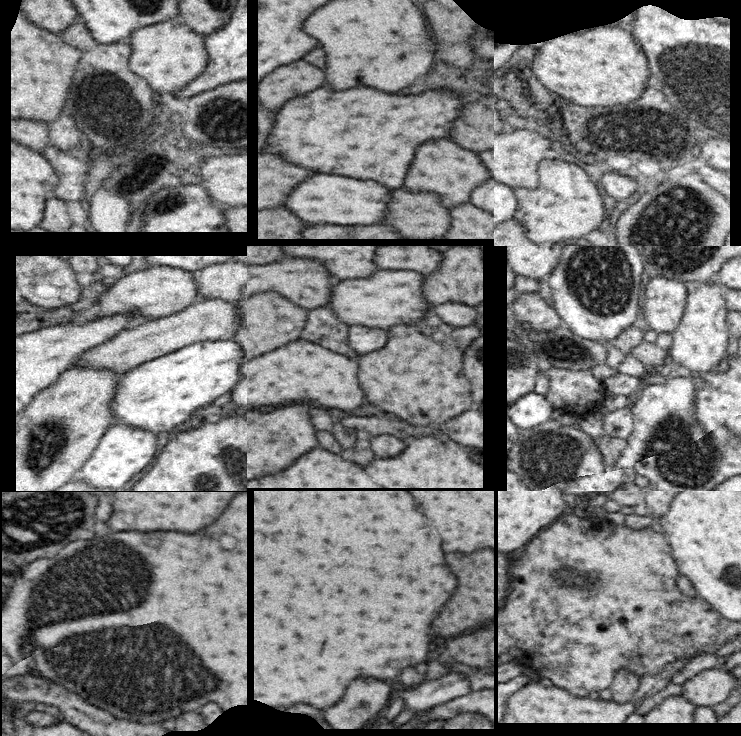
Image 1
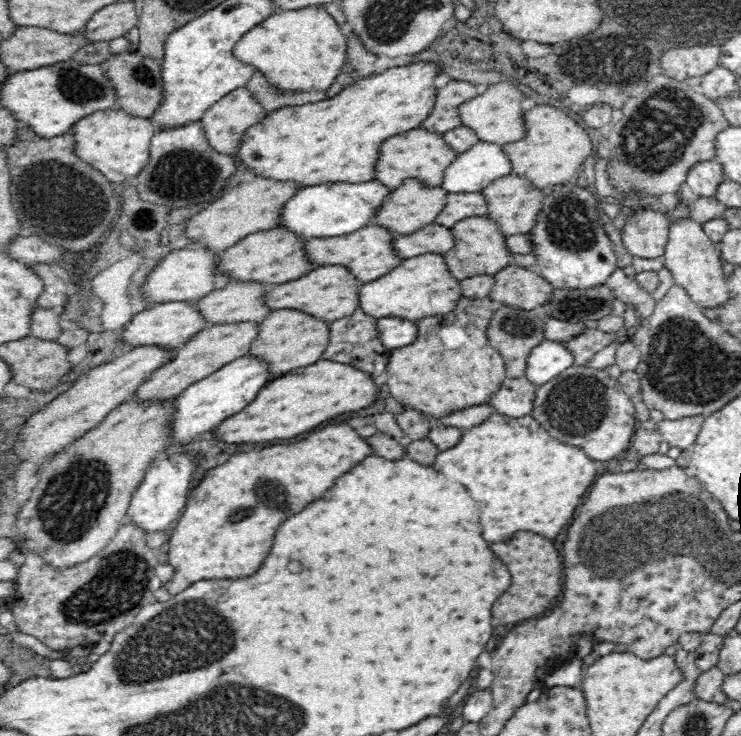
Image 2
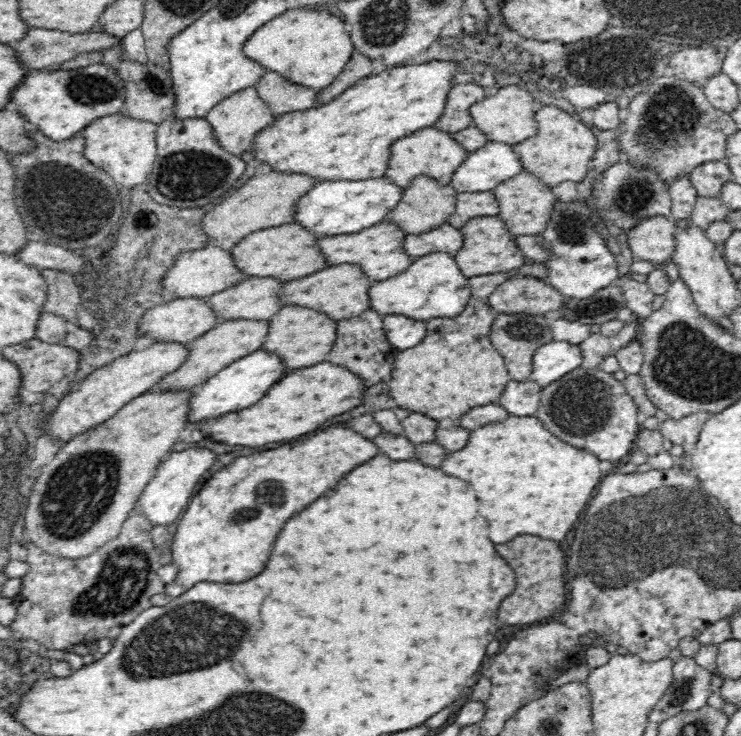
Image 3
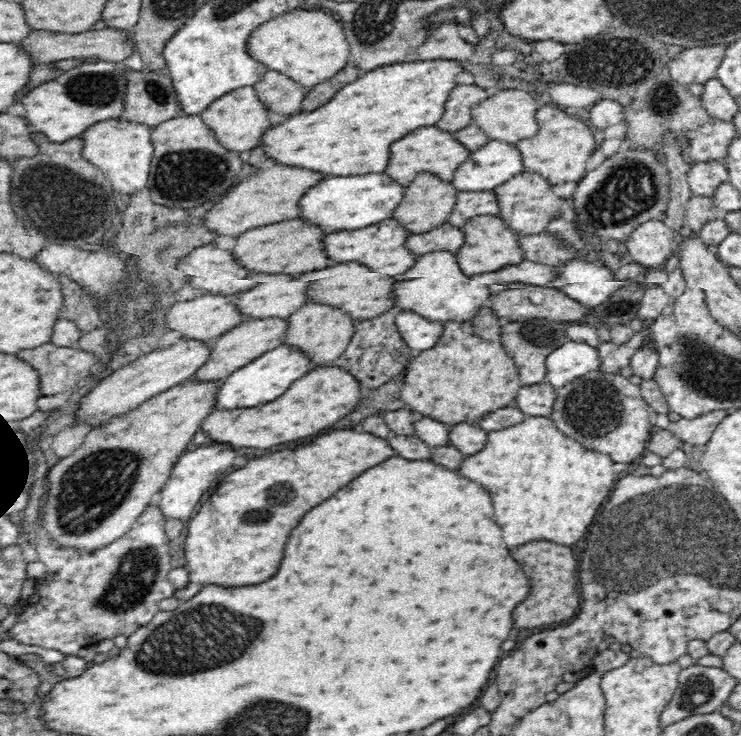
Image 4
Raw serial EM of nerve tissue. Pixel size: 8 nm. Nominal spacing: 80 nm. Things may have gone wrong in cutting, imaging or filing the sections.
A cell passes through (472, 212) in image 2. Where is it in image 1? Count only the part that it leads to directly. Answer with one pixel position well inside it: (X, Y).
(471, 225)

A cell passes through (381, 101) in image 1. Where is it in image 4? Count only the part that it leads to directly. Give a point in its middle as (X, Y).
(352, 136)

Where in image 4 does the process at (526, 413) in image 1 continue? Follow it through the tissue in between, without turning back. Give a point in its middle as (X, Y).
(574, 361)

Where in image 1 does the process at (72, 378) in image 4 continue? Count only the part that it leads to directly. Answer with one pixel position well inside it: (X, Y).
(49, 281)

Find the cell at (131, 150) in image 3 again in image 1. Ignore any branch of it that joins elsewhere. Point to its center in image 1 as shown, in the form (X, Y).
(170, 57)

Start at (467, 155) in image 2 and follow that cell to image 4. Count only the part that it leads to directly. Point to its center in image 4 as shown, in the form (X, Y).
(496, 163)

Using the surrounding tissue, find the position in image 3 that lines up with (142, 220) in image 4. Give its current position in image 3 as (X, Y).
(151, 221)

